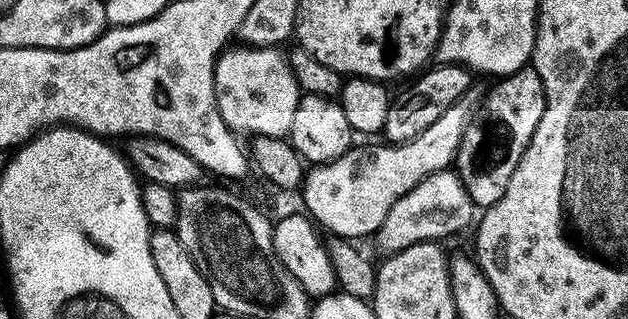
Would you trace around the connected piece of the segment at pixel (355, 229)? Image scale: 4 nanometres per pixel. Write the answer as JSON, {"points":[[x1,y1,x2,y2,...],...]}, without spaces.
{"points":[[464,99,449,107,437,123,425,127,425,131,411,141,383,145,356,144,341,159,308,168,301,186,302,208,324,230,327,228,328,234,336,237,357,239,355,237,378,234,381,223,385,223,389,215,389,207,393,207,401,195,413,191,413,187,429,175,452,168,473,113,469,102]]}

